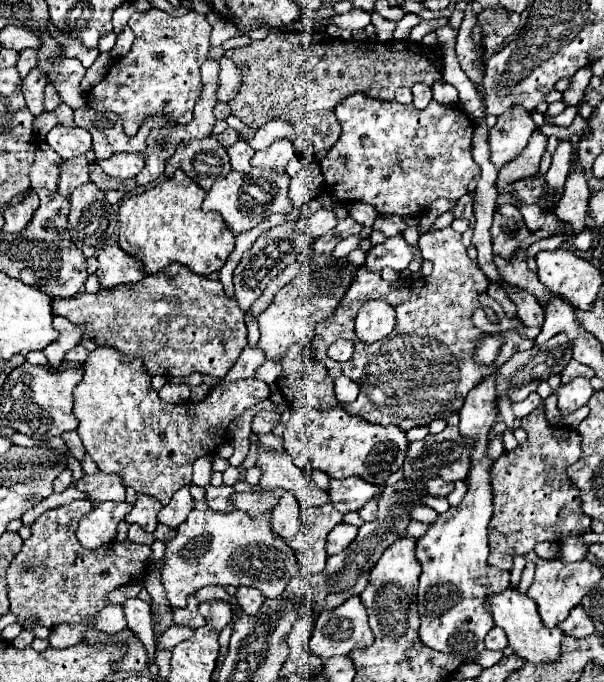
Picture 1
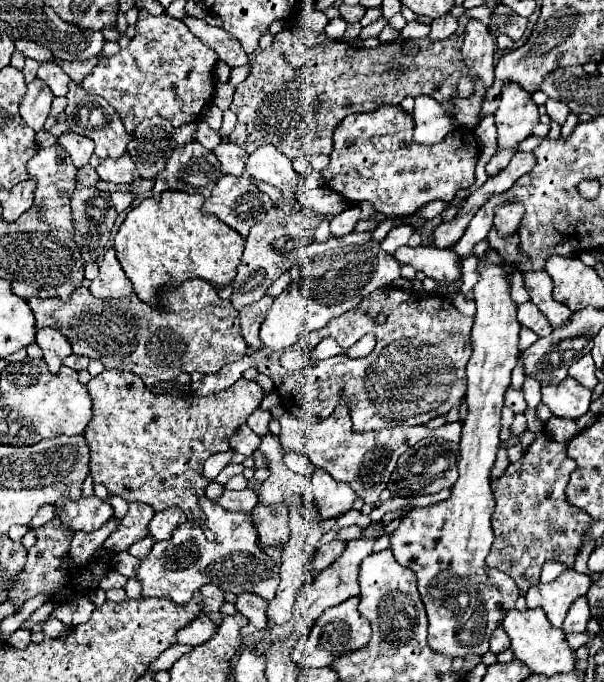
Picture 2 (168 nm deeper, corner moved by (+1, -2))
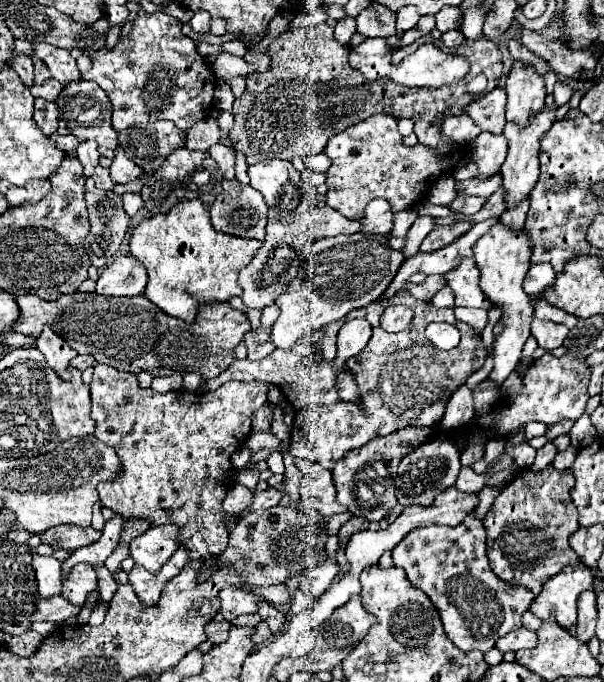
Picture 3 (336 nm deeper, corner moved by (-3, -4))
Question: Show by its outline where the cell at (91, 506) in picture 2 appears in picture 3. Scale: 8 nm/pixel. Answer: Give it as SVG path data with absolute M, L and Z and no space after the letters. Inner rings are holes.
M61 524L55 528L49 528L47 532L43 532L43 544L49 544L53 548L65 548L69 552L87 546L95 540L99 540L101 530L95 530L93 526L89 528L81 528L75 524Z

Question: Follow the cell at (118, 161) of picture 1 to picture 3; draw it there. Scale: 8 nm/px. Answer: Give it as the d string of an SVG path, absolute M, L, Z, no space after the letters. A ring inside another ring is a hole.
M119 146L119 148L117 148L117 156L113 158L113 164L111 164L109 172L111 172L111 180L113 180L113 182L117 182L117 184L127 184L127 182L135 180L135 178L141 174L141 168L139 168L135 162L131 162L131 160L127 158L127 154L123 152L123 148Z

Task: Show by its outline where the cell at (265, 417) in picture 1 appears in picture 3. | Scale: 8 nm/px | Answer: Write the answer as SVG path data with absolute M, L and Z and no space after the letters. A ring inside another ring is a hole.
M263 404L259 410L253 412L253 430L267 432L271 428L271 420L273 420L273 410L267 404Z

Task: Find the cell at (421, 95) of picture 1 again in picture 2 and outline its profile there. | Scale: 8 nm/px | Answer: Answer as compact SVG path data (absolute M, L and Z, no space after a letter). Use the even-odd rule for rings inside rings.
M429 96L415 98L413 122L415 122L413 138L419 144L439 144L443 142L443 138L447 138L447 134L457 130L455 118L445 114L441 104Z

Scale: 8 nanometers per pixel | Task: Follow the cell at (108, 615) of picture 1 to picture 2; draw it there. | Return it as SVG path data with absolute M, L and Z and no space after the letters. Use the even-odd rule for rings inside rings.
M47 618L45 622L43 622L43 634L45 636L51 636L51 638L59 638L59 636L63 636L63 634L69 634L71 632L71 628L69 626L65 626L61 620L57 620L57 618Z

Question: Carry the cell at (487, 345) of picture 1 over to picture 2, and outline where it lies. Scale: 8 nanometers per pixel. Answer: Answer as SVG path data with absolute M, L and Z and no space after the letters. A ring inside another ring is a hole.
M481 240L473 248L477 256L479 280L473 288L477 314L471 330L473 356L467 364L467 394L469 416L463 422L459 480L453 486L451 498L411 510L391 534L391 550L401 566L407 566L417 576L419 594L429 618L429 644L435 652L445 656L483 656L489 650L489 636L503 620L507 610L515 608L519 588L511 576L497 568L489 568L485 558L493 544L491 514L495 498L491 492L491 468L499 448L499 426L503 396L511 384L511 372L519 358L517 304L511 300L511 282L507 278L505 262L491 262L487 252L489 240Z

